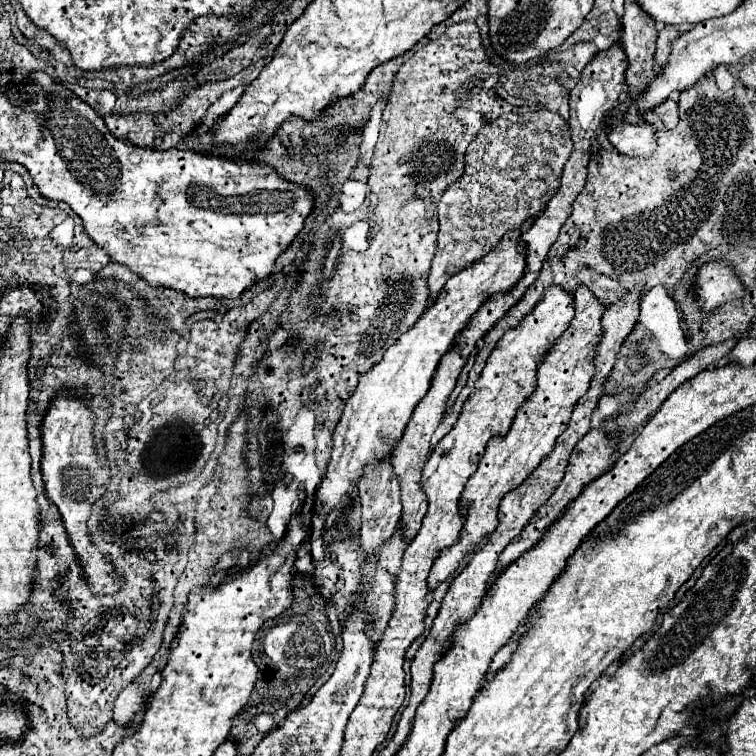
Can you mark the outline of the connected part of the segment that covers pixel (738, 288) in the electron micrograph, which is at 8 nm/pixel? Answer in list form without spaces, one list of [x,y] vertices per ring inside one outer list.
[[[716,261],[700,267],[696,279],[696,295],[700,307],[710,311],[722,303],[742,297],[744,289],[742,283],[732,275],[732,267],[728,267],[724,261]]]

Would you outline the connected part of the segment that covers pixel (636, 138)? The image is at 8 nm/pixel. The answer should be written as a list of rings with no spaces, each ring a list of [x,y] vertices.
[[[618,111],[608,119],[610,131],[608,131],[608,139],[610,143],[628,157],[650,157],[654,153],[654,149],[658,147],[656,143],[656,129],[648,123],[640,123],[640,125],[628,125],[624,121],[620,121]]]

